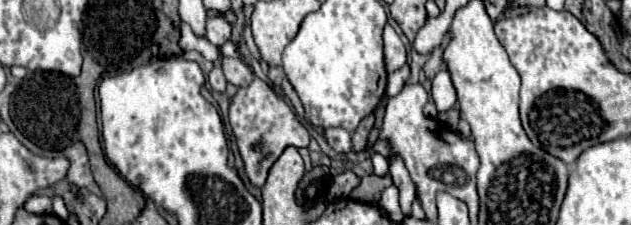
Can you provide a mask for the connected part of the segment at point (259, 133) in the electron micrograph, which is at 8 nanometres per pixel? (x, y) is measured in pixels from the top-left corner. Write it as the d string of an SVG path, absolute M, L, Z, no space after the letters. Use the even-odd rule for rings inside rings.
M257 75L253 77L253 81L247 87L239 87L237 93L233 95L231 105L229 105L229 121L231 121L231 129L235 133L235 139L237 139L239 153L245 161L247 177L257 187L263 187L271 165L279 159L279 155L287 147L301 149L301 147L309 145L309 131L299 123L291 105L285 103Z

